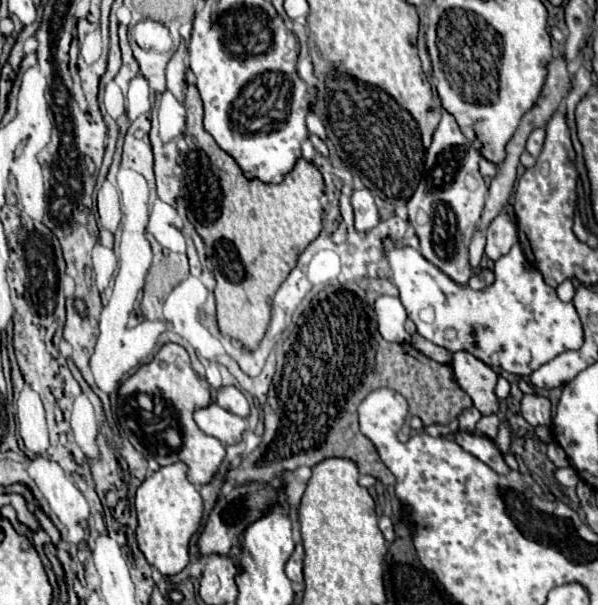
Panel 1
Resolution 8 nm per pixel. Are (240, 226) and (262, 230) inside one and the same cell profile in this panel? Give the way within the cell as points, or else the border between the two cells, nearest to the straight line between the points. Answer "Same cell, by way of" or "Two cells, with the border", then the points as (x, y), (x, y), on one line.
Same cell, by way of (263, 227)

